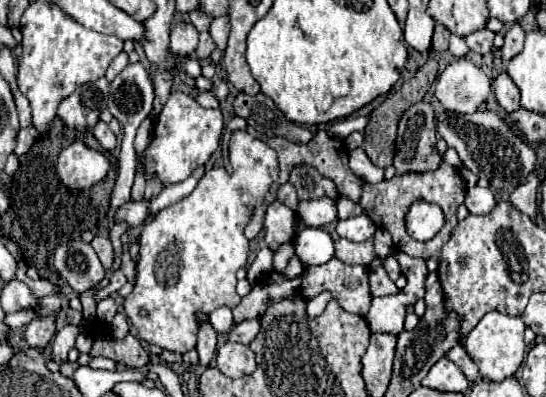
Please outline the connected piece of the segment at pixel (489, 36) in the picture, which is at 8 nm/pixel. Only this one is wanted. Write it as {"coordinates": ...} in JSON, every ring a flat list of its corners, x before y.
{"coordinates":[[483,28,483,30,471,32,471,34,465,38,465,42,467,42,467,46,469,46,471,52,489,54,491,48,493,48,493,38,495,38,495,34,489,32,487,28]]}

